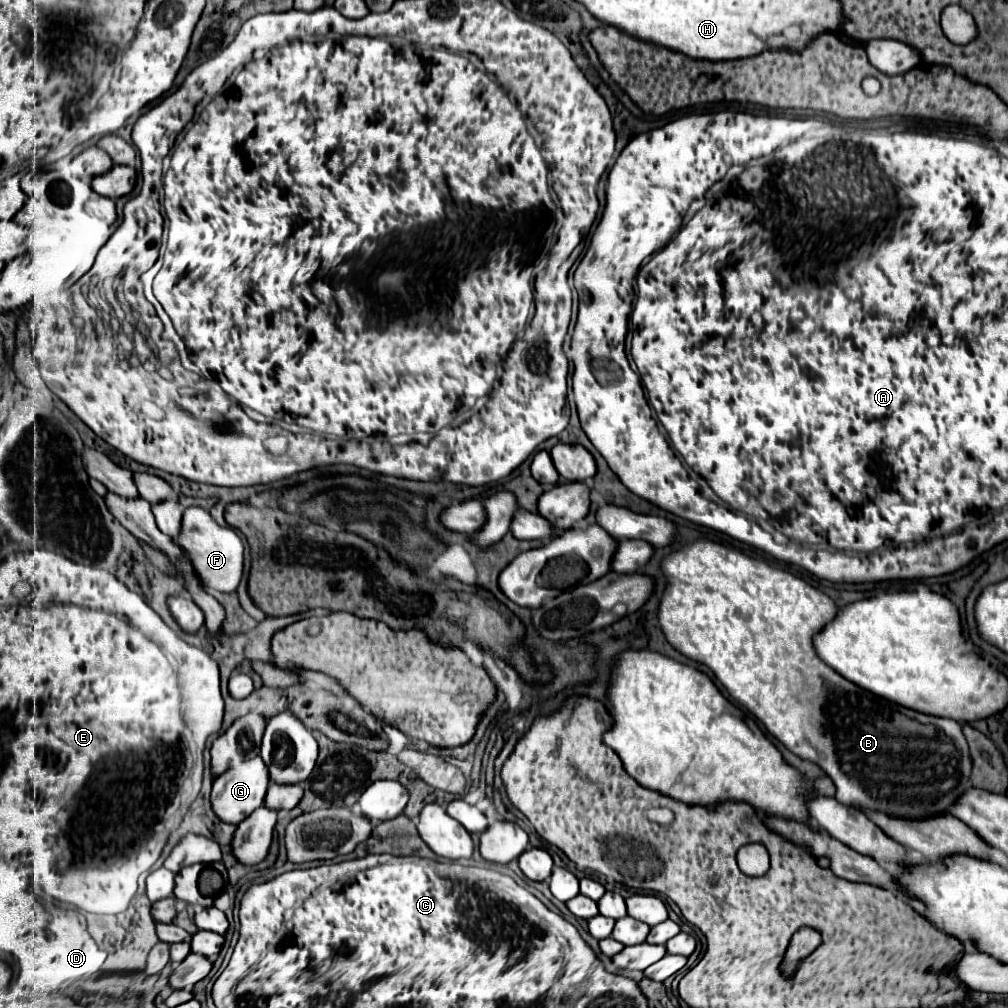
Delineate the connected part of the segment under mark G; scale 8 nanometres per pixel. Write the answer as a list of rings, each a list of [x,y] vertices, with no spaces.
[[[257,755],[255,759],[245,761],[239,767],[231,767],[231,771],[225,771],[213,781],[213,793],[211,793],[211,805],[219,819],[227,823],[241,823],[247,815],[251,815],[265,799],[269,775],[263,759]]]

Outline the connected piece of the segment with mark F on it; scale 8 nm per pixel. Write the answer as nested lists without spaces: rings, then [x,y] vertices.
[[[187,507],[183,513],[181,535],[173,541],[183,549],[187,549],[187,555],[195,567],[195,573],[203,579],[205,587],[211,587],[223,593],[237,591],[243,577],[245,545],[233,527],[219,525],[203,507]]]

